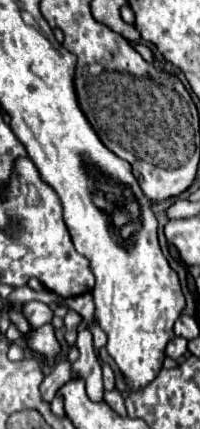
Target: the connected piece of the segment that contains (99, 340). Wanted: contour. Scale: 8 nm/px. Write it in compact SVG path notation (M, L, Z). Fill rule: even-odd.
M96 321L88 323L88 329L90 329L92 337L94 337L94 347L96 347L96 349L104 347L104 345L106 345L106 333L104 333L104 331L98 327L98 323L96 323Z

